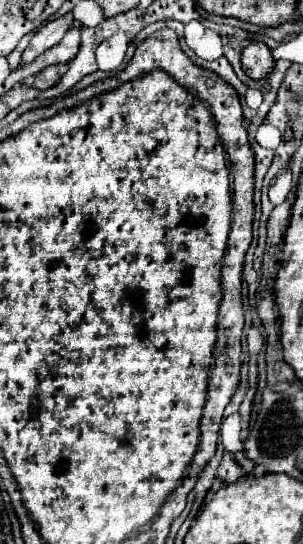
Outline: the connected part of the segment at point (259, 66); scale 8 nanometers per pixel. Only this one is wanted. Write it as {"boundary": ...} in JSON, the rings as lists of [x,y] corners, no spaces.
{"boundary":[[[252,42],[242,52],[242,70],[254,80],[268,78],[270,70],[274,70],[274,62],[272,50],[264,42]]]}

